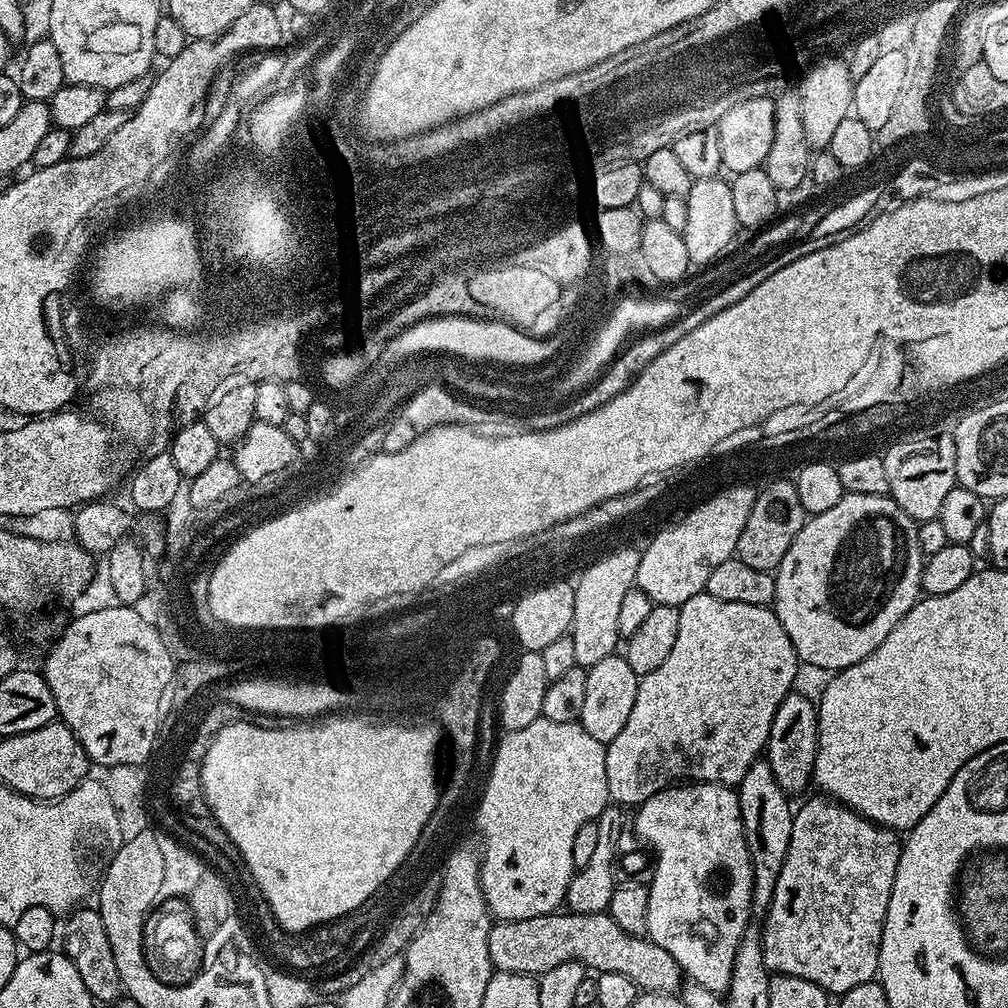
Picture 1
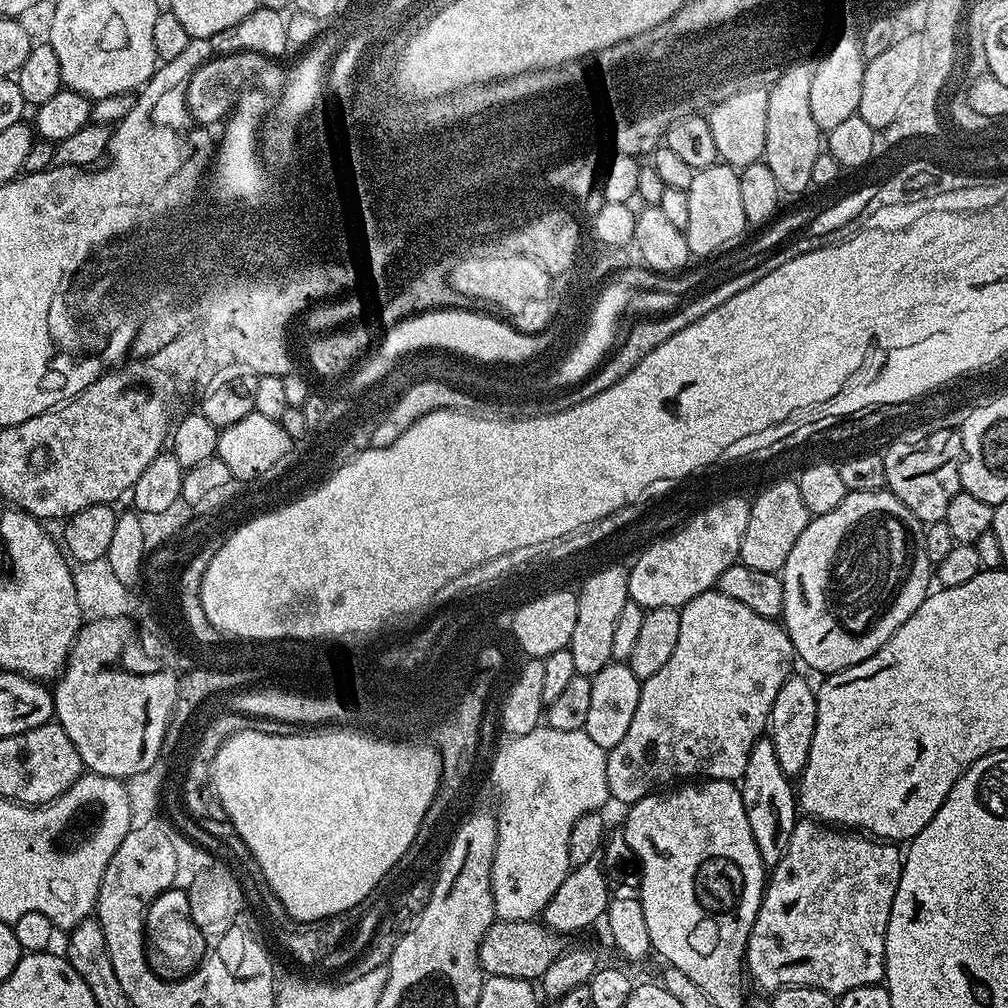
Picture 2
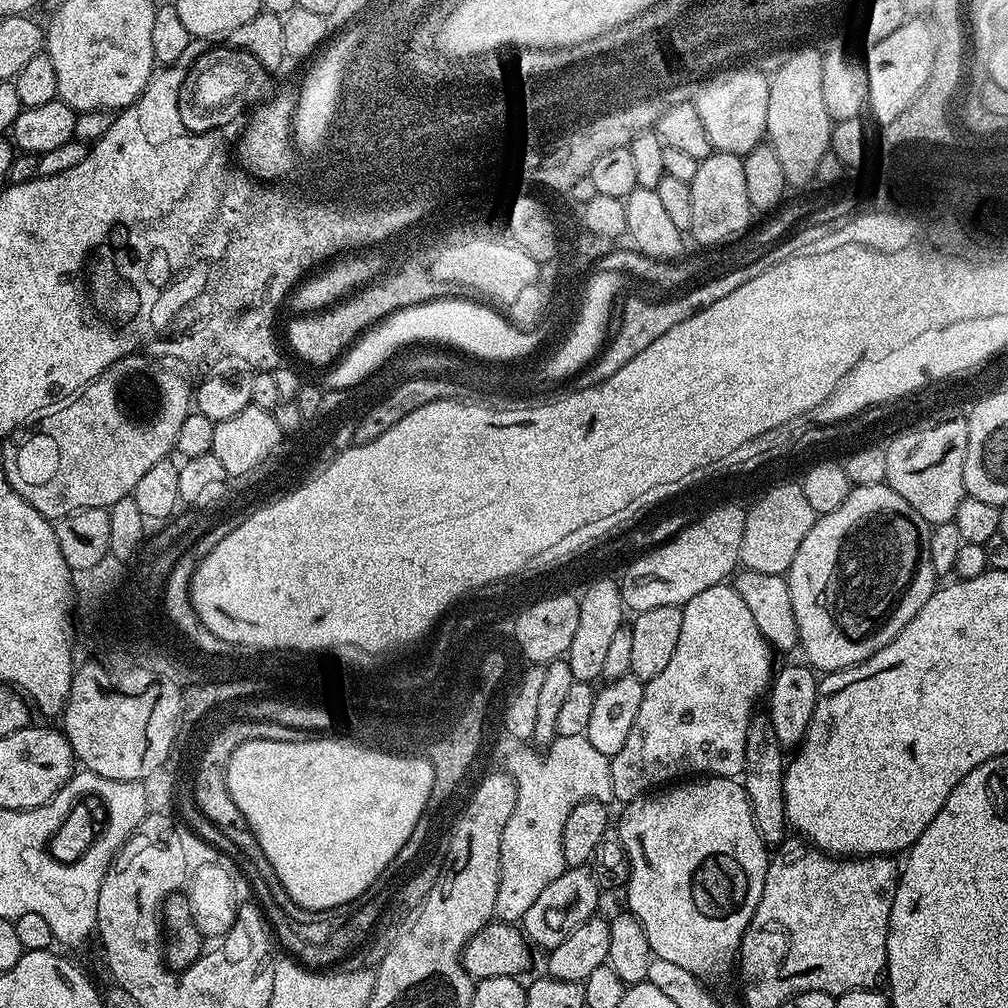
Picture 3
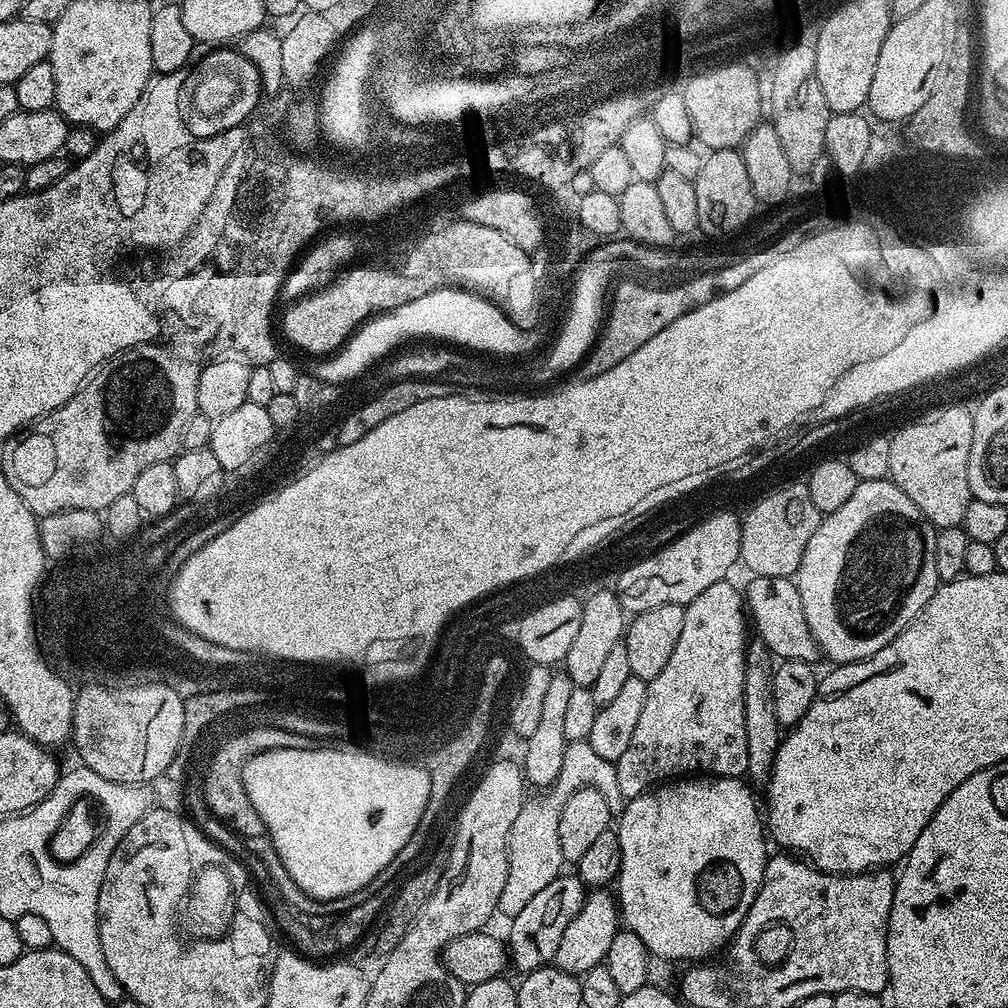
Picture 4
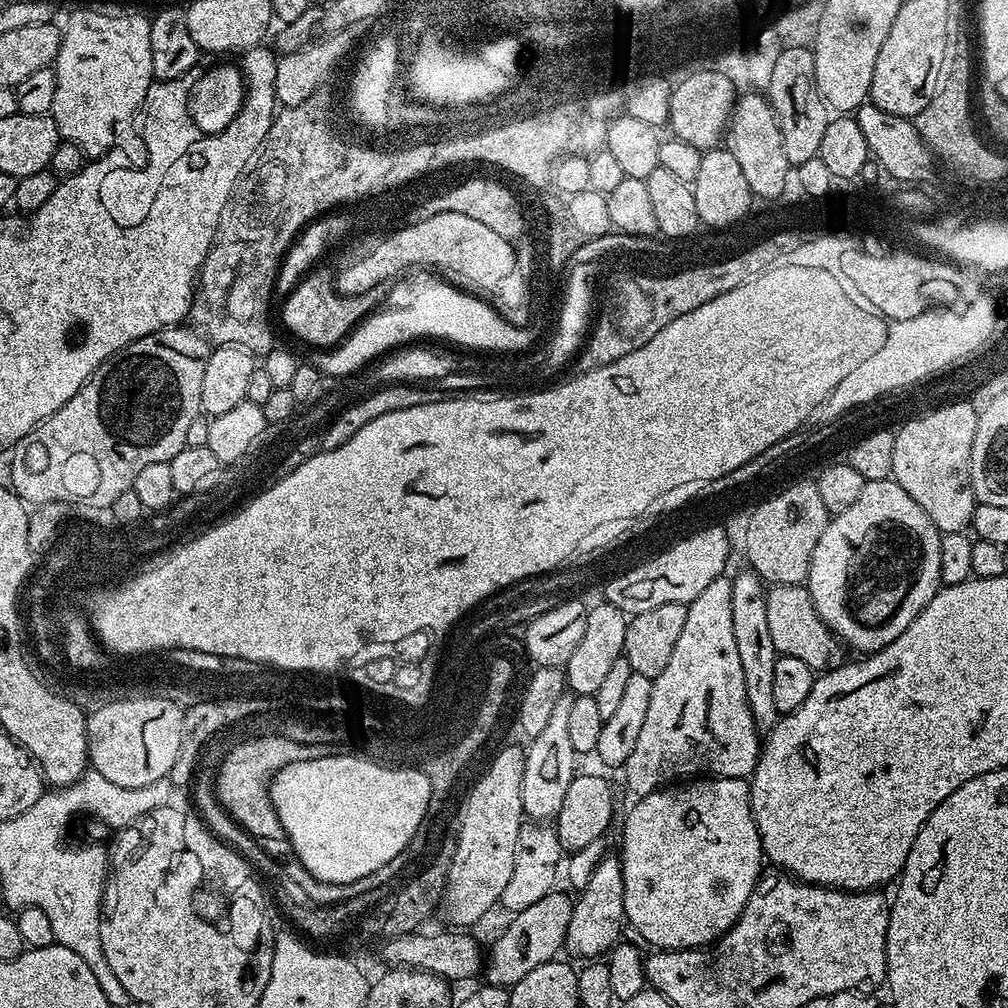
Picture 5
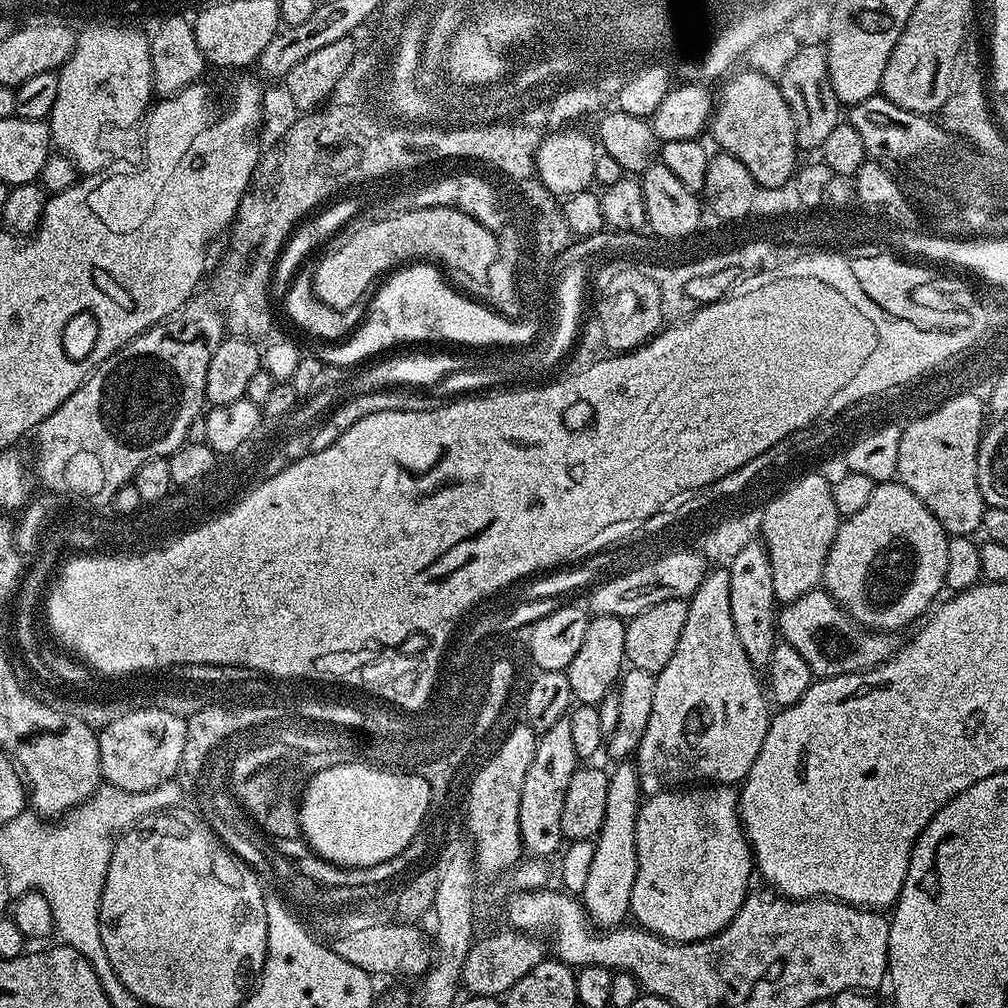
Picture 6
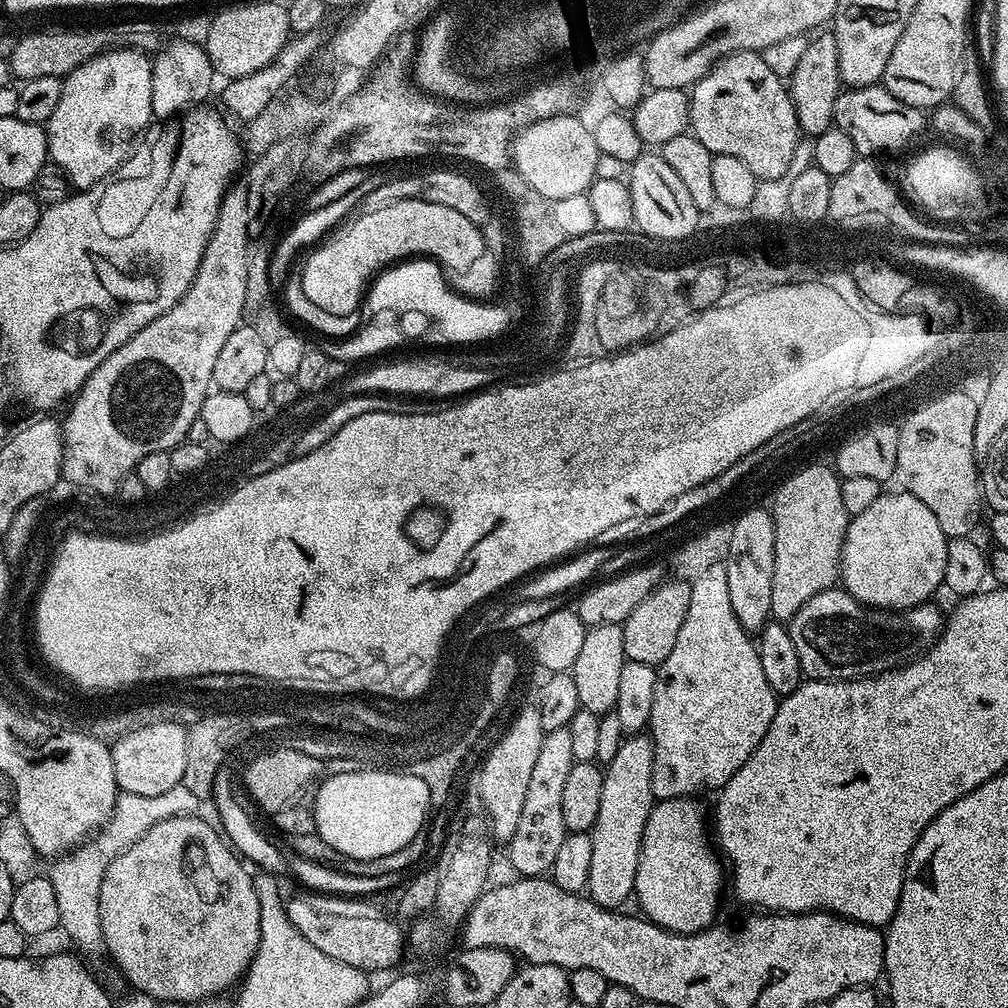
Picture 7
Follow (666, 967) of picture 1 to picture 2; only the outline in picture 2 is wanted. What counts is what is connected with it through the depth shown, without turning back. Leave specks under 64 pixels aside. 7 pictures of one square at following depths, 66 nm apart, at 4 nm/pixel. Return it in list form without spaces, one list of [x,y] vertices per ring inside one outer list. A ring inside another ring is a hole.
[[[497,919],[480,940],[480,969],[488,976],[539,981],[546,974],[546,966],[550,966],[550,962],[554,962],[554,958],[558,958],[560,953],[565,951],[564,940],[561,933],[552,931],[539,919]]]

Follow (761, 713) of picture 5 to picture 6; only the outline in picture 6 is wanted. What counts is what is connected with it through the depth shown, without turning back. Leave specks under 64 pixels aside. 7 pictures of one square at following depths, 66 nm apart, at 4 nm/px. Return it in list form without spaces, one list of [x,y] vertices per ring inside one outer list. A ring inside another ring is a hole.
[[[759,539],[750,540],[735,555],[727,570],[730,574],[730,618],[734,618],[734,634],[738,634],[738,642],[742,642],[742,650],[746,650],[746,658],[750,658],[752,667],[757,670],[767,669],[771,652],[778,643],[778,601],[774,594],[774,578],[770,574],[770,558],[763,543]]]

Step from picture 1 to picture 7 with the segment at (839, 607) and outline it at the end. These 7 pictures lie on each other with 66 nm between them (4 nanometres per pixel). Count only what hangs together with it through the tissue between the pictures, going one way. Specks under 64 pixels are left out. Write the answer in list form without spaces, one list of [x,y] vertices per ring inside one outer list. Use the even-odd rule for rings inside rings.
[[[885,491],[874,498],[873,504],[867,510],[862,510],[862,514],[851,517],[842,546],[839,583],[859,604],[869,608],[899,610],[931,601],[932,595],[941,591],[946,574],[949,537],[945,536],[942,526],[938,526],[938,518],[934,518],[929,508],[922,506],[922,502],[918,502],[918,498],[909,492],[896,492]]]

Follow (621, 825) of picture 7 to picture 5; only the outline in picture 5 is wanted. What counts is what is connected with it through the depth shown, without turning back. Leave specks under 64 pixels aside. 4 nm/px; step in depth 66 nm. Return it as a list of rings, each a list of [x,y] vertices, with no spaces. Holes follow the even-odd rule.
[[[608,854],[605,855],[602,862],[598,862],[594,874],[590,876],[590,882],[586,882],[586,886],[579,889],[578,895],[575,897],[570,914],[570,926],[566,930],[566,938],[564,939],[564,948],[566,952],[569,952],[569,954],[567,953],[569,957],[603,957],[605,953],[616,947],[621,939],[620,931],[623,928],[626,928],[624,918],[624,865],[619,855]]]

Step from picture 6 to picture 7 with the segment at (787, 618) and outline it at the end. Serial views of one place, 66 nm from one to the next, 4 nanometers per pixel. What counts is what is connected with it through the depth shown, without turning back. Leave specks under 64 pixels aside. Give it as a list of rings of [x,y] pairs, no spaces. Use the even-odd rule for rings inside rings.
[[[833,586],[814,594],[798,614],[787,621],[790,638],[794,640],[801,662],[803,675],[809,680],[858,680],[861,676],[879,676],[881,672],[890,672],[912,663],[924,655],[937,640],[946,623],[945,613],[935,608],[935,603],[925,602],[913,608],[885,610],[869,608],[859,604],[855,598],[845,592],[843,587]]]

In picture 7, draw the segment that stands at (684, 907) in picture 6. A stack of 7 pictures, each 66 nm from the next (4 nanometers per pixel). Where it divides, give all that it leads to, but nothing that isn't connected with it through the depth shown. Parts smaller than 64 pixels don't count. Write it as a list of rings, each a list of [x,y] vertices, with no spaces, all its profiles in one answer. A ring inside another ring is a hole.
[[[679,796],[653,803],[642,834],[634,900],[640,903],[639,911],[665,932],[691,934],[713,927],[720,891],[726,888],[725,865],[709,833],[704,833],[696,802]]]

